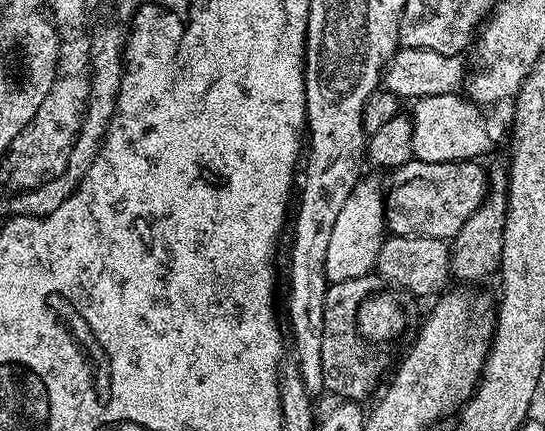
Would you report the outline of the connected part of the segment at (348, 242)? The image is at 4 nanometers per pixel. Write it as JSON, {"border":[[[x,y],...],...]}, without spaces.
{"border":[[[363,177],[355,184],[348,200],[344,200],[340,216],[336,216],[336,225],[332,228],[332,236],[328,243],[328,256],[324,259],[327,283],[364,277],[375,269],[384,241],[385,216],[384,186],[374,178]]]}

